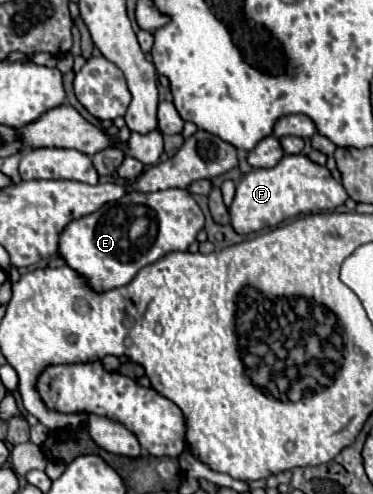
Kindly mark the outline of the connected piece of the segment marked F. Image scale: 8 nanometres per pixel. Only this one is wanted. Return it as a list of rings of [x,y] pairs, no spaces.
[[[285,155],[271,169],[253,169],[237,185],[235,199],[229,207],[231,225],[237,233],[253,233],[265,227],[277,227],[285,219],[301,213],[319,213],[341,207],[349,199],[345,187],[333,179],[327,167],[313,163],[307,155]]]

